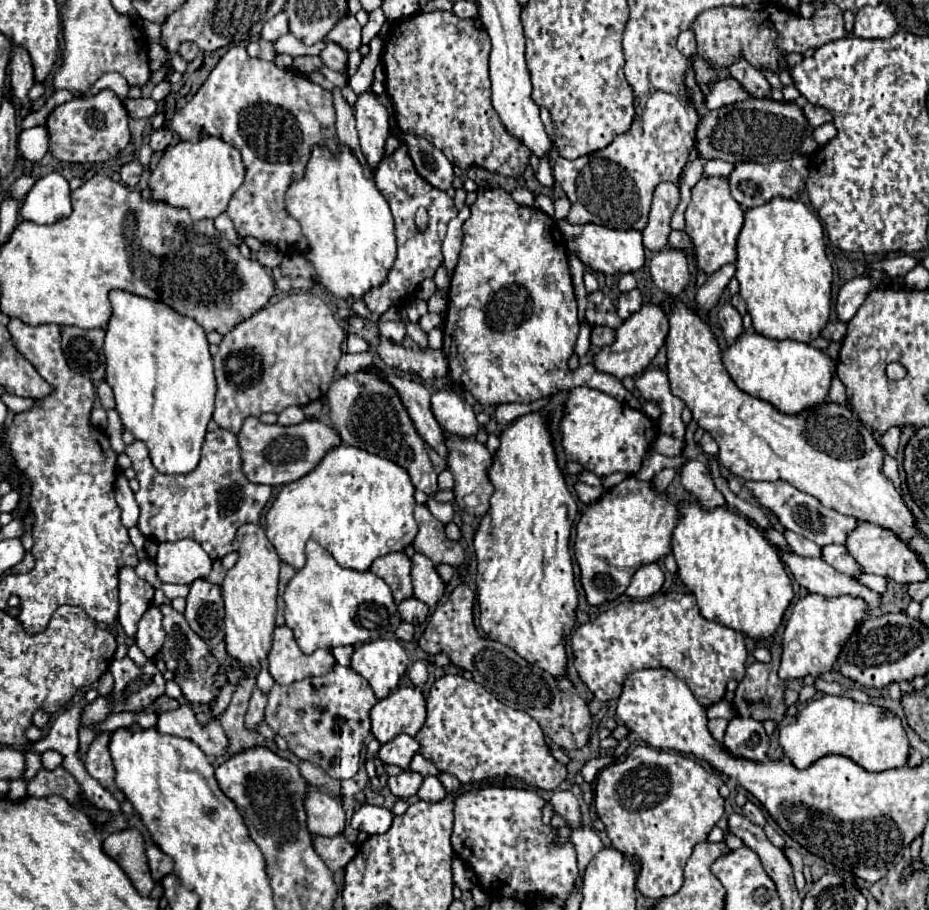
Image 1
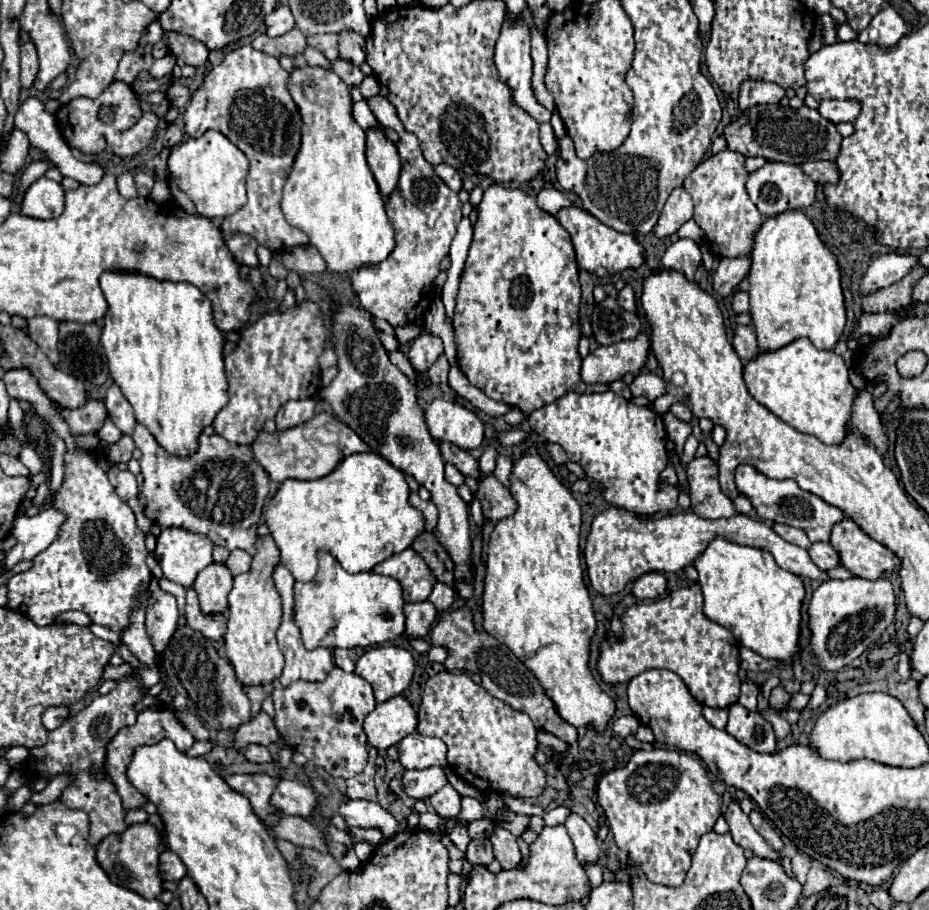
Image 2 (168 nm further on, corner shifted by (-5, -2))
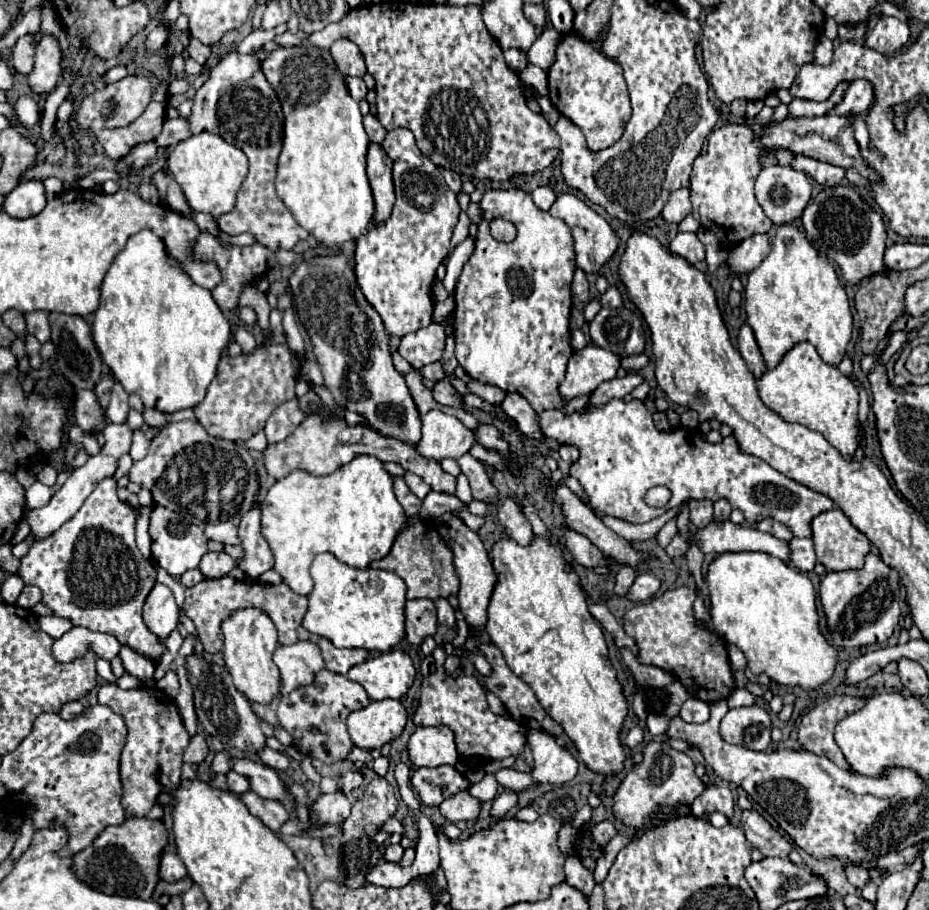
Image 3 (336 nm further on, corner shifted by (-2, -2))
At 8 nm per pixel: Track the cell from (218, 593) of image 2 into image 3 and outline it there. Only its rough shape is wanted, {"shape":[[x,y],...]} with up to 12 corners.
{"shape":[[209,551],[199,569],[207,579],[225,577],[235,561],[225,551]]}

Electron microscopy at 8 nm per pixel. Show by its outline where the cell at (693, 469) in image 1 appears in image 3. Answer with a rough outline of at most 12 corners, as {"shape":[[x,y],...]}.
{"shape":[[707,499],[689,501],[689,515],[695,527],[713,519],[713,503]]}

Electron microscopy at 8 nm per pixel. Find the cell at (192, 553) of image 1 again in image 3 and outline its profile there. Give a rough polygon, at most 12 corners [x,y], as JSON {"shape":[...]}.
{"shape":[[155,505],[153,559],[173,577],[207,553],[201,527]]}

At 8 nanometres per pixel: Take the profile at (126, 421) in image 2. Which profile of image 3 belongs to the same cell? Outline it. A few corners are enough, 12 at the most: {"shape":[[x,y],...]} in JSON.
{"shape":[[115,383],[107,407],[111,423],[127,419],[129,403],[121,383]]}

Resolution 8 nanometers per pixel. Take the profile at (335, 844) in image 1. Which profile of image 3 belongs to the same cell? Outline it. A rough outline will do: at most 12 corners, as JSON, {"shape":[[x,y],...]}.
{"shape":[[245,791],[241,801],[271,831],[289,819],[279,801],[261,799]]}

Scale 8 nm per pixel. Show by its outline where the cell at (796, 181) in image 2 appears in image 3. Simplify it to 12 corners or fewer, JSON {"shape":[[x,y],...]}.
{"shape":[[771,165],[755,197],[775,225],[801,217],[811,199],[803,171]]}

